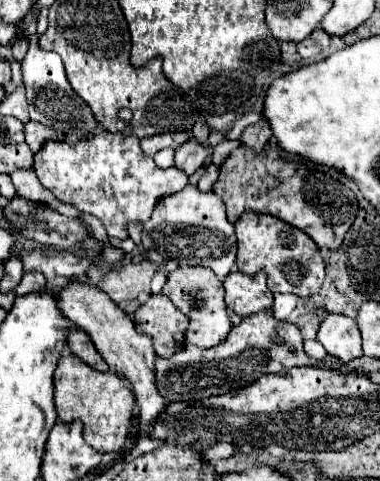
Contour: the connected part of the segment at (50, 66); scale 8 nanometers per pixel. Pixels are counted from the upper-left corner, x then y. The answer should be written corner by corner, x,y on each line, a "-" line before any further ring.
31,35
29,39
29,51
21,63
23,81
27,87
27,101
29,101
29,115
31,121
53,127
55,131
61,131
65,135
79,135
85,137
89,133
95,133
101,125
95,119
91,107
73,91
73,87
67,83
65,67
61,63
61,57
55,51
41,51
37,47
39,35

